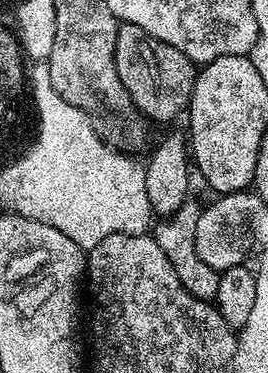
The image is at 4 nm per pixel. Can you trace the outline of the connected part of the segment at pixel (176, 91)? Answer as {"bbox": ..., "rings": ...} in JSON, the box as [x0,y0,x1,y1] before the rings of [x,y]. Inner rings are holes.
{"bbox":[113,22,197,123],"rings":[[[128,22],[120,25],[117,32],[117,44],[113,49],[117,64],[117,76],[121,76],[121,84],[125,84],[125,92],[129,92],[131,103],[142,112],[144,118],[152,123],[171,122],[182,110],[184,113],[190,107],[197,66],[196,63],[189,60],[189,56],[185,56],[185,52],[157,40],[157,36],[149,36],[149,32],[145,32],[145,28],[137,28],[137,24]]]}

